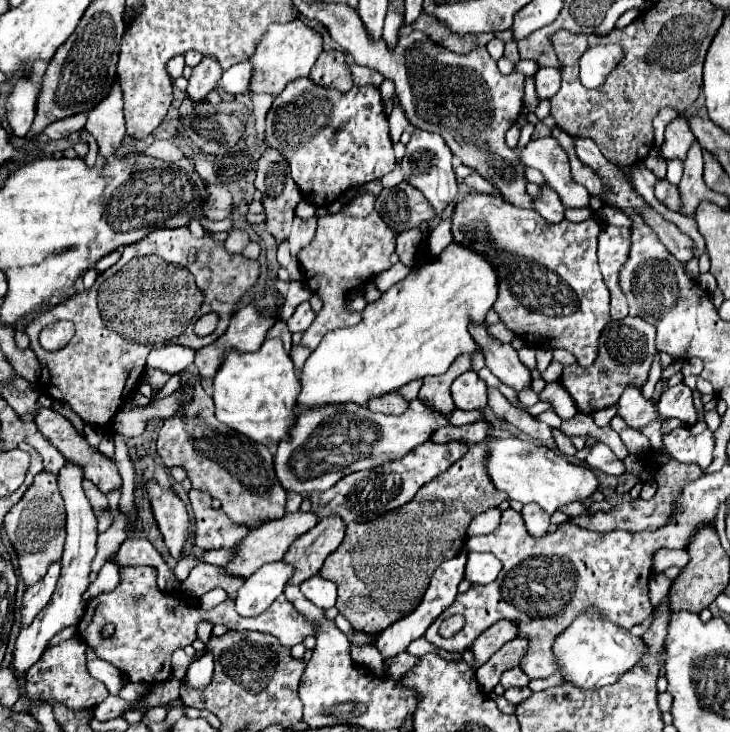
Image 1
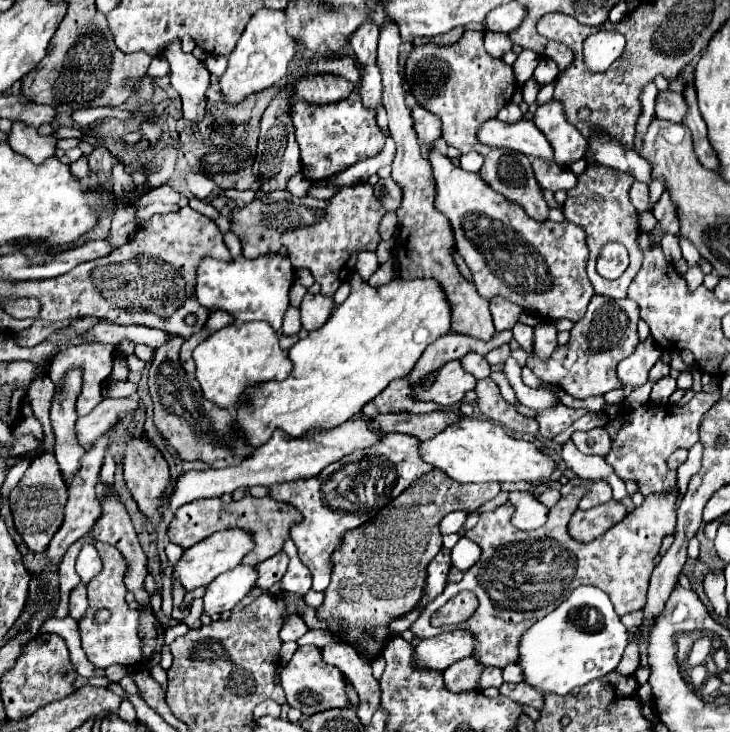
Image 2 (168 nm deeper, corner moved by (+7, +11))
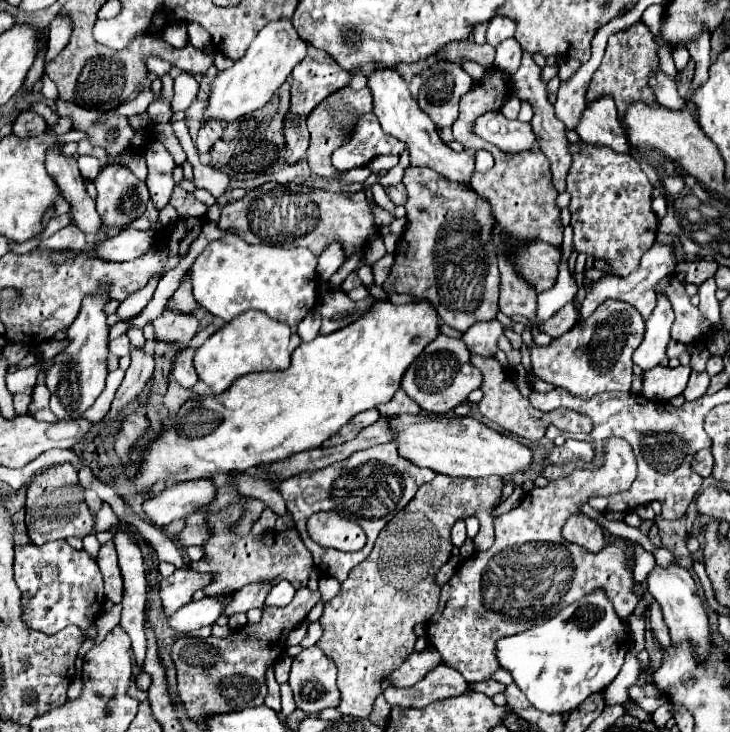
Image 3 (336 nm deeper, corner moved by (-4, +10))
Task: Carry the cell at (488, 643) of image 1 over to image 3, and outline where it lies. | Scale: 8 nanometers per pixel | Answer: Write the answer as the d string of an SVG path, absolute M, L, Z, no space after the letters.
M427 645L423 651L415 651L409 657L403 659L403 663L393 669L391 673L387 673L381 679L381 693L389 687L411 687L417 681L421 681L431 669L435 669L441 663L439 651L431 645Z

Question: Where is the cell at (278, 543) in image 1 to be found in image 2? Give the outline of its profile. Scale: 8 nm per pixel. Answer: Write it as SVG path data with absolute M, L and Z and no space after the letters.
M230 528L230 530L220 530L208 536L206 540L194 544L188 548L182 556L182 560L176 564L176 578L184 584L186 590L194 590L200 586L208 586L216 576L236 568L246 554L254 550L254 534L250 530L242 528Z

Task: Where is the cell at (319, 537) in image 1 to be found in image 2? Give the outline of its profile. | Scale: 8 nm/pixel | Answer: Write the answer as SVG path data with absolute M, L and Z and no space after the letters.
M278 552L276 556L260 562L258 564L258 572L260 572L258 586L260 588L270 588L272 584L276 584L284 576L286 568L288 568L288 554L286 552Z

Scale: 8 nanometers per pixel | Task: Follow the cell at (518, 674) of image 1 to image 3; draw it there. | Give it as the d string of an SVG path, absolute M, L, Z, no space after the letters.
M493 679L479 681L479 683L469 683L469 687L471 687L473 691L479 691L479 693L487 695L487 697L493 697L495 693L503 693L503 691L505 691L505 685L503 685L503 683L497 683L497 681L493 681Z

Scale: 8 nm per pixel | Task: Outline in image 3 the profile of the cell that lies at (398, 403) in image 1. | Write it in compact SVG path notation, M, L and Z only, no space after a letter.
M399 389L391 401L379 405L377 409L379 409L379 413L385 415L385 417L391 417L391 415L403 415L403 413L417 415L417 413L421 411L419 405L417 405L407 393L403 393L403 389Z

